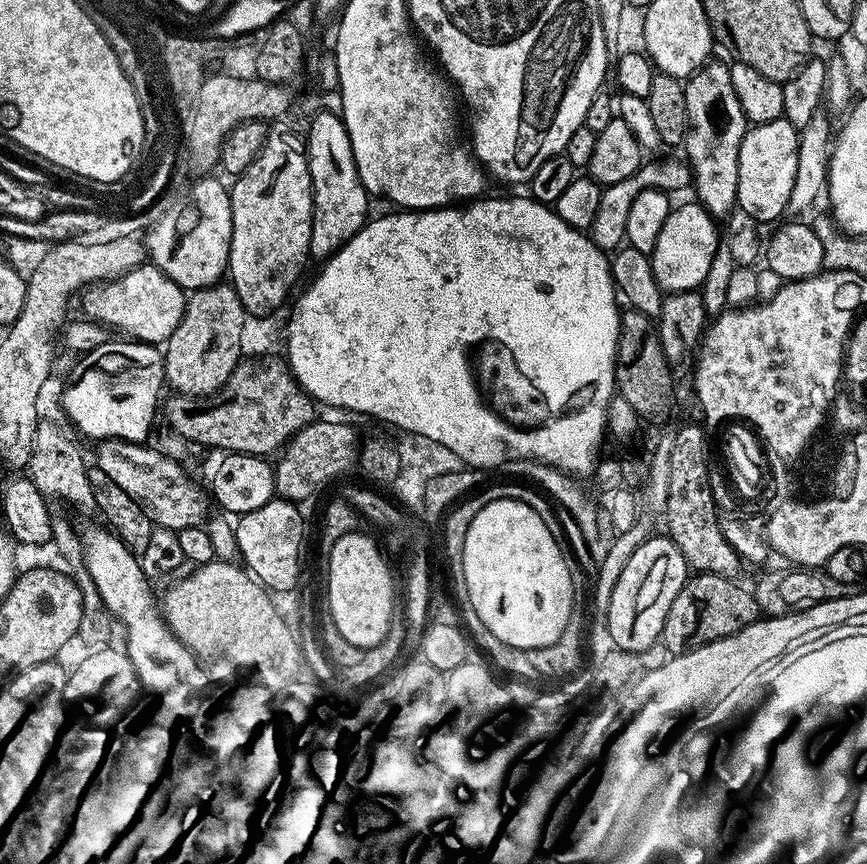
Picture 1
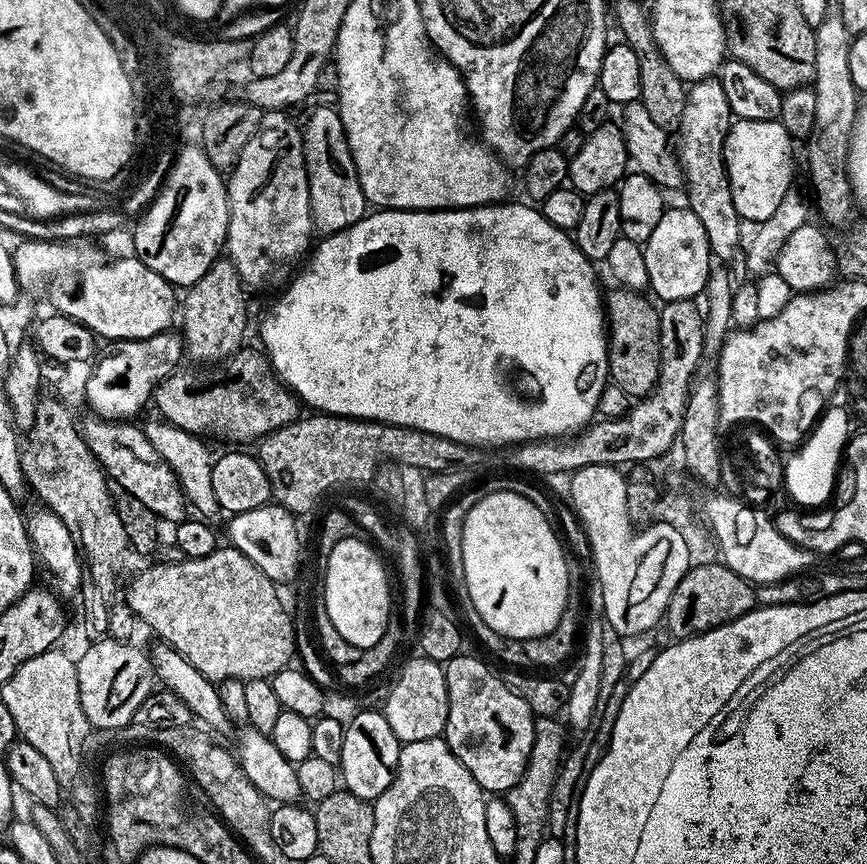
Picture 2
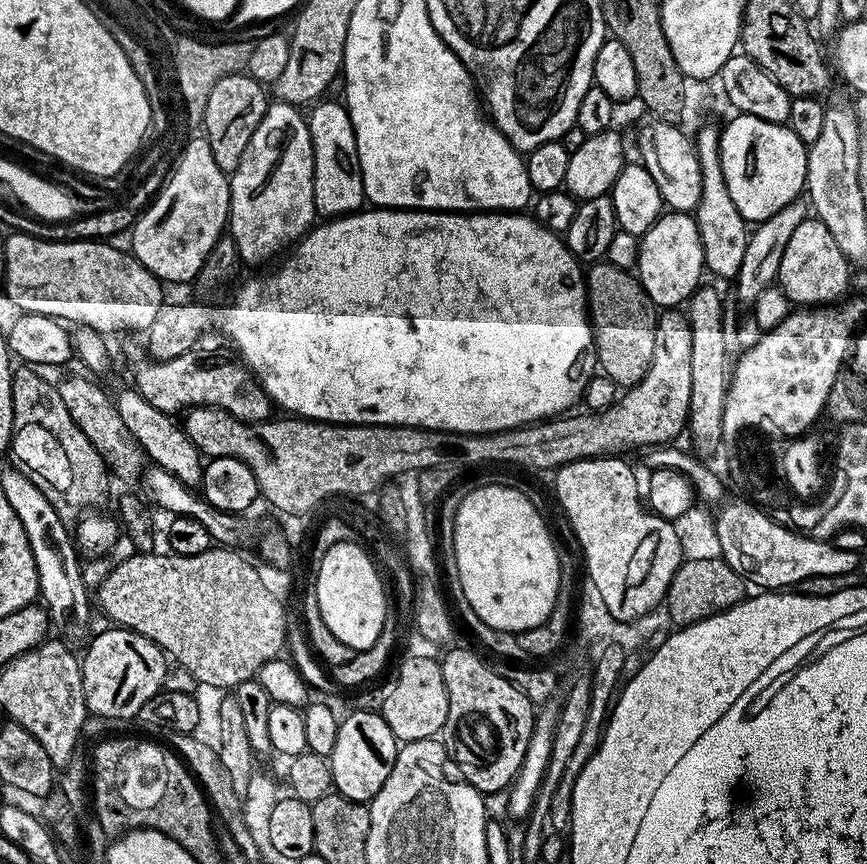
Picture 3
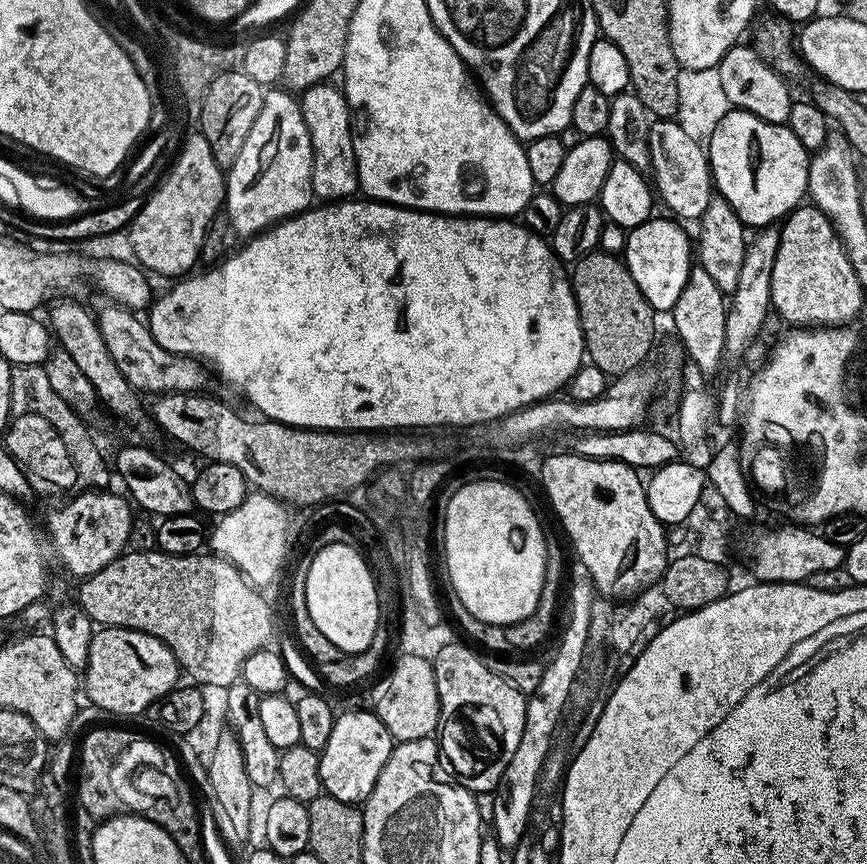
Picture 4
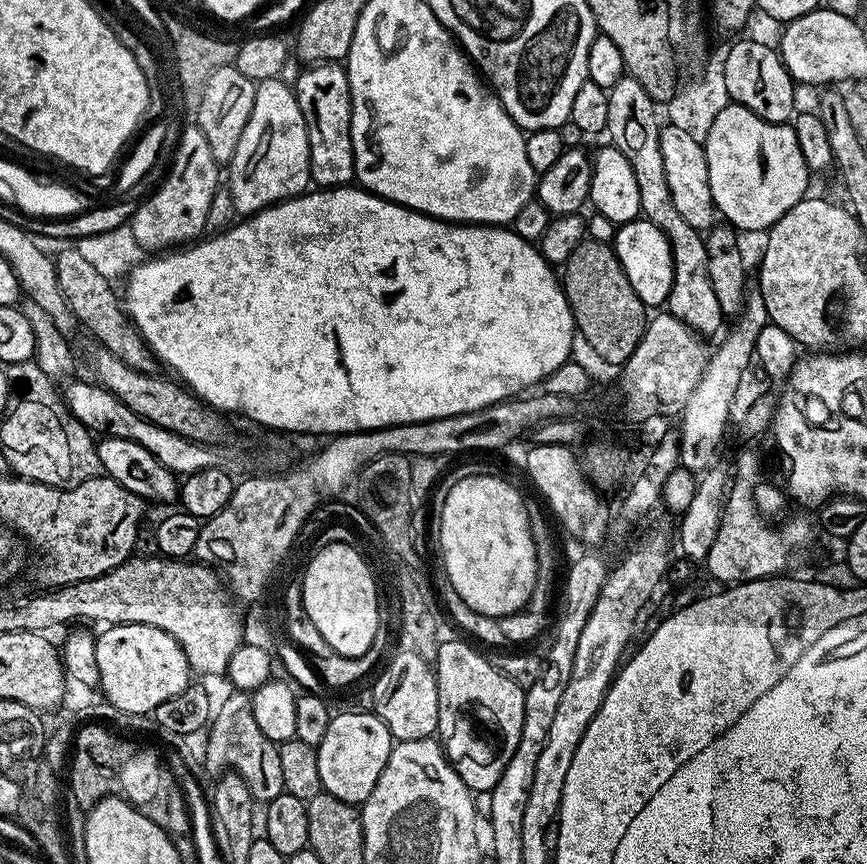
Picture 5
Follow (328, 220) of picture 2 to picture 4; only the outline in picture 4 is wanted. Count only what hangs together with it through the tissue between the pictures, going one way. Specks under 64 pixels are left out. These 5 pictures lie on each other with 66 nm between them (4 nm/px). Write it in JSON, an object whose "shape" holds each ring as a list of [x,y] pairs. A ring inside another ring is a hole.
{"shape":[[[325,82],[303,89],[299,97],[300,109],[310,134],[312,143],[312,179],[315,187],[329,192],[332,198],[348,198],[357,191],[356,155],[352,145],[354,116],[344,97],[335,83]]]}

